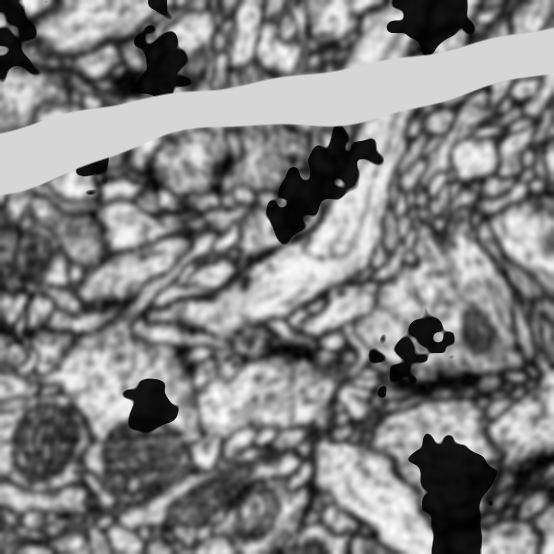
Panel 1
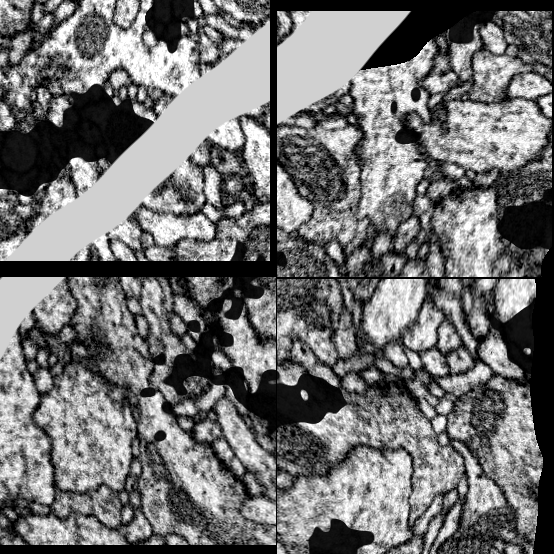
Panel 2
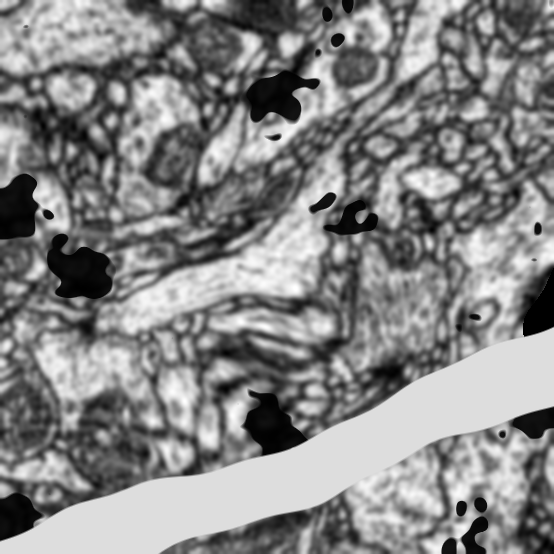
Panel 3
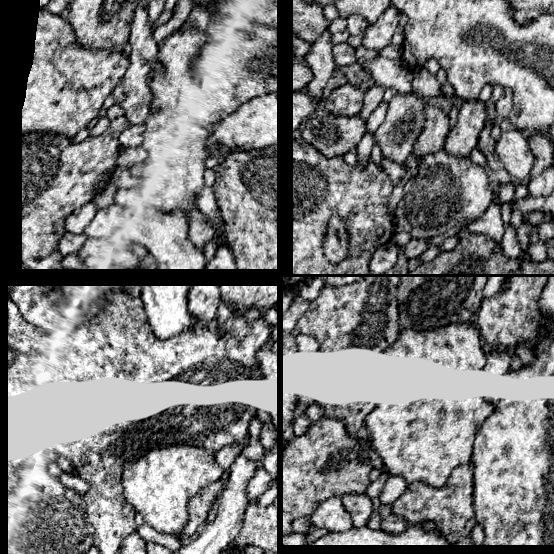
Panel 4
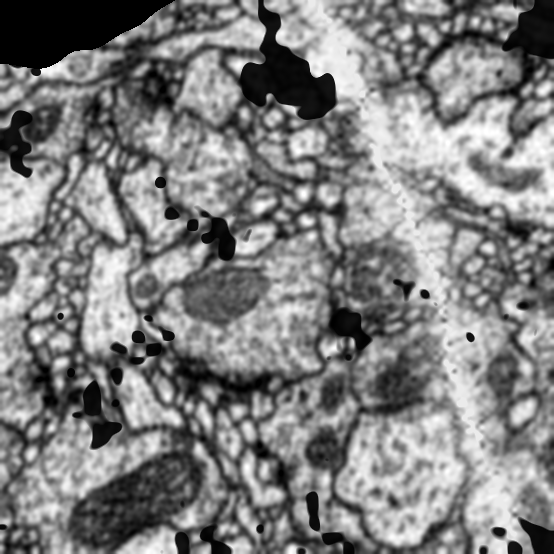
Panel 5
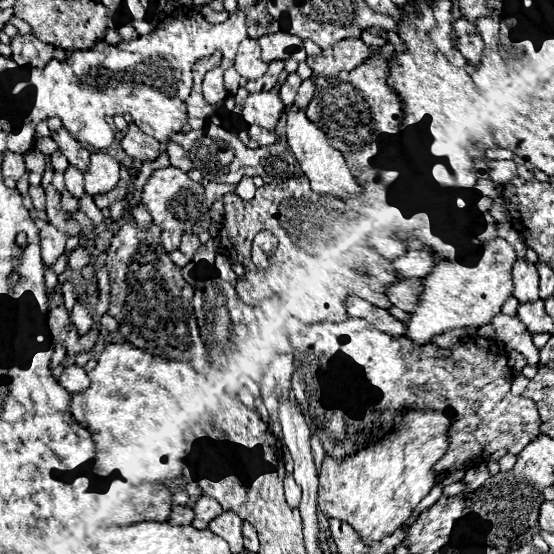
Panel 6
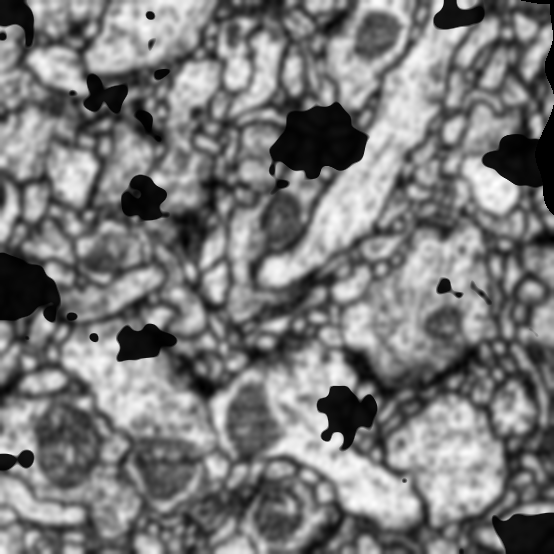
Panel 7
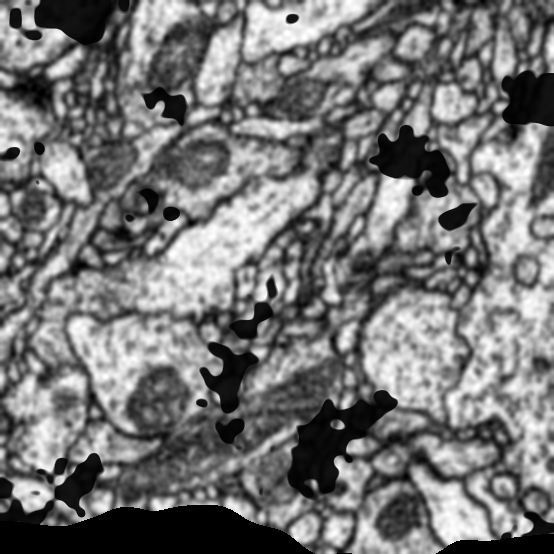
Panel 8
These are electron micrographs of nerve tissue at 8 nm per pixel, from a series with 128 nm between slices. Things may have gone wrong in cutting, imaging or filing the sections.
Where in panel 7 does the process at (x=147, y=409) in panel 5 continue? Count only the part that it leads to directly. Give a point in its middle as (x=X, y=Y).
(x=73, y=172)

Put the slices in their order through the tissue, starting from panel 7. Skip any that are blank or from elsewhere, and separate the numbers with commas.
7, 1, 3, 8, 2, 6, 4, 5

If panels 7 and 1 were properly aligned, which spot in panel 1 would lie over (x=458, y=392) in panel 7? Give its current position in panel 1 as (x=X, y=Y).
(x=477, y=409)

